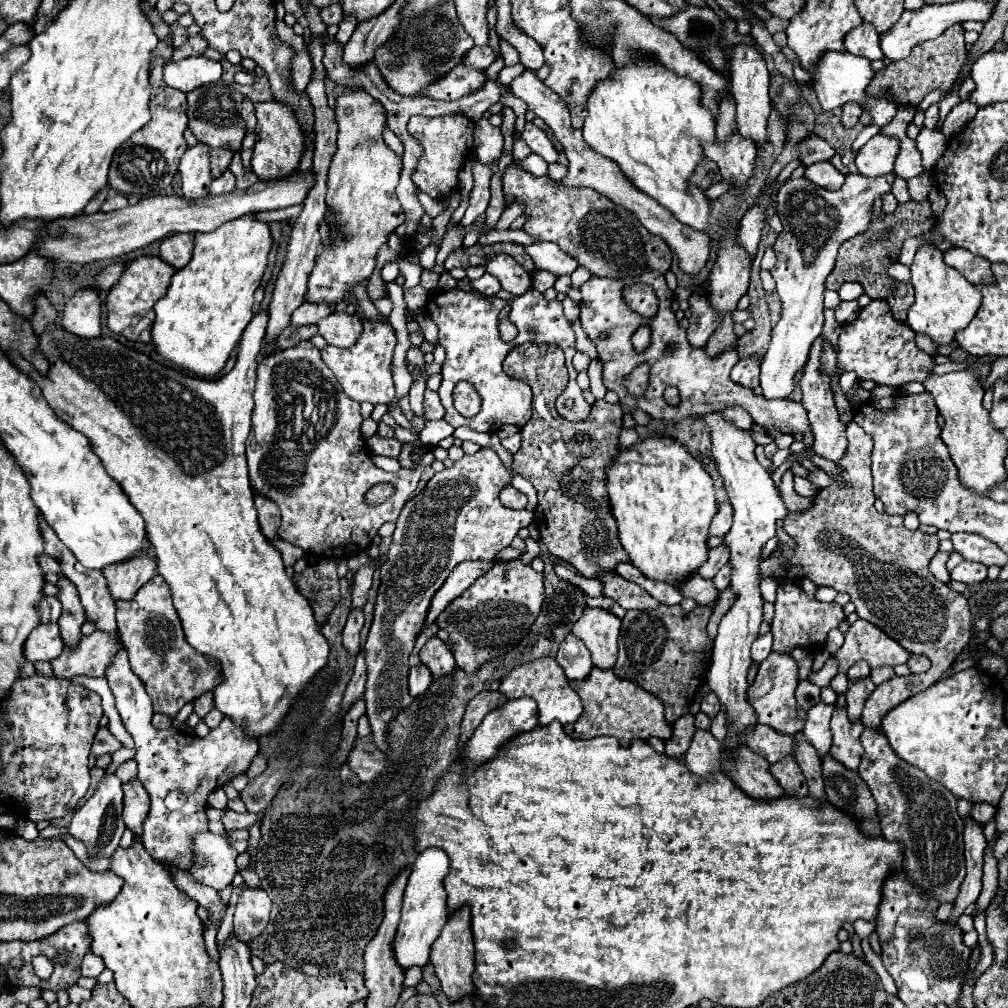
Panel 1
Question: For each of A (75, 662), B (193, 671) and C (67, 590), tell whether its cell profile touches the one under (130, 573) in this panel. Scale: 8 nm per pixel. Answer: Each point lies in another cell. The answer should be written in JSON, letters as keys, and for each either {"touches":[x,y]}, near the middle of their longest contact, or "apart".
{"A":"apart","B":{"touches":[137,589]},"C":"apart"}

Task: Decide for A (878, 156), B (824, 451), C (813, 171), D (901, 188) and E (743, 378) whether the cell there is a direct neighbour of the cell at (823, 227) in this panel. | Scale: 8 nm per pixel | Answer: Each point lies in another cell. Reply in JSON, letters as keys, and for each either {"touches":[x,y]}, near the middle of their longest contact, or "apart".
{"A":{"touches":[875,176]},"B":{"touches":[810,353]},"C":{"touches":[823,187]},"D":{"touches":[893,183]},"E":{"touches":[760,370]}}

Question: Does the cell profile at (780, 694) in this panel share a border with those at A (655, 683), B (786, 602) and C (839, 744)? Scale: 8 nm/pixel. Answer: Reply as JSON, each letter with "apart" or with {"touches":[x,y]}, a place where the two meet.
{"A":"apart","B":{"touches":[780,652]},"C":"apart"}

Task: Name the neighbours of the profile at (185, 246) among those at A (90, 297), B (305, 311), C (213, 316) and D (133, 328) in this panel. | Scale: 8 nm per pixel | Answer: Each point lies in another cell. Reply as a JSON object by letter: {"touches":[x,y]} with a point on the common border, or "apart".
{"A":"apart","B":"apart","C":{"touches":[191,254]},"D":{"touches":[166,262]}}

